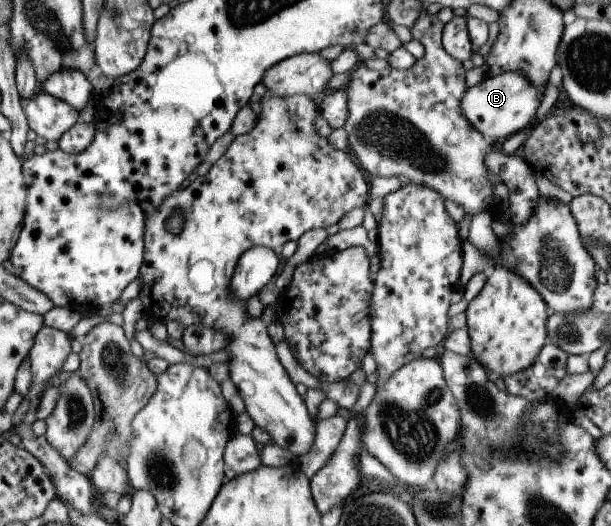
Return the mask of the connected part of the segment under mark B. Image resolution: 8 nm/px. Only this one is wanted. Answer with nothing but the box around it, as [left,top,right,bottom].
[459,72,540,144]

